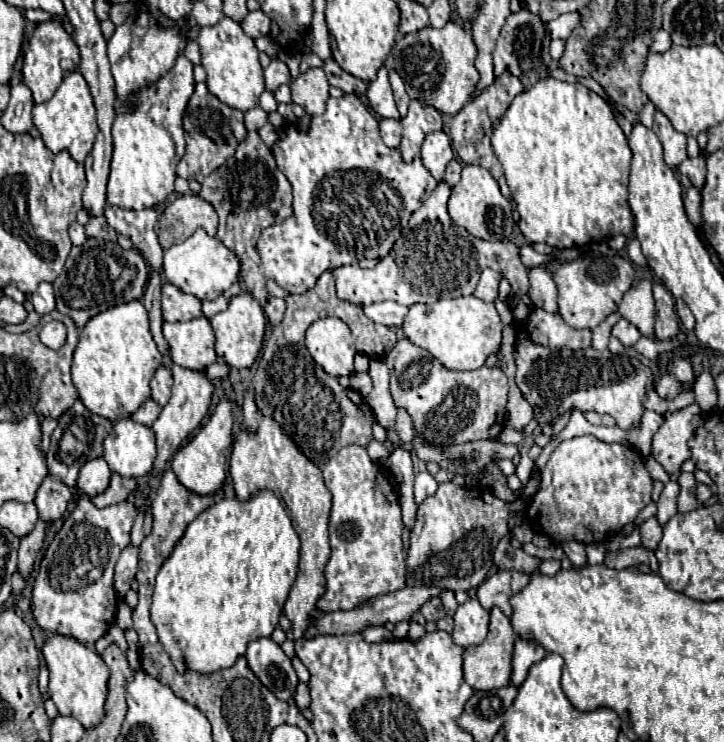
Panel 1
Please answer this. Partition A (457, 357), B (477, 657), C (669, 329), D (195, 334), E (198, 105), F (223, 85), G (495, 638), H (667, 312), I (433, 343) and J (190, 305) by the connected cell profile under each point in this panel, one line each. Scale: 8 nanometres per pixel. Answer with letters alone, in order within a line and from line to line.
A I
B G
C H
D
E
F
J

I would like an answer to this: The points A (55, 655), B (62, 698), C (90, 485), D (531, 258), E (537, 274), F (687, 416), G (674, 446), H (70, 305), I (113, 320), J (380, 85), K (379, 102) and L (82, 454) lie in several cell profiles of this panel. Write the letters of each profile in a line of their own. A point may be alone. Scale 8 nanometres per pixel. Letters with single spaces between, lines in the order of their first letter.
A B
C
D
E
F G
H
I
J K
L

